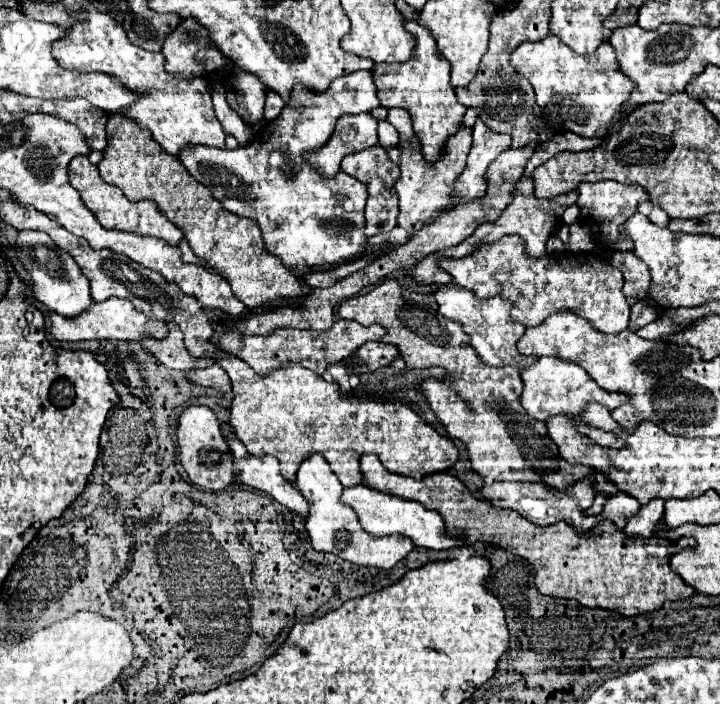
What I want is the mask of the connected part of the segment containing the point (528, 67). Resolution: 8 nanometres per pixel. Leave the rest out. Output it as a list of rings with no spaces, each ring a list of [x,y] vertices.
[[[549,34],[541,42],[523,42],[517,46],[511,54],[511,64],[519,76],[531,82],[537,94],[537,104],[541,108],[557,104],[561,128],[583,138],[605,138],[607,124],[611,124],[611,120],[623,112],[623,104],[627,102],[631,88],[635,88],[631,80],[619,72],[615,50],[607,42],[603,42],[595,54],[581,56],[557,36]]]

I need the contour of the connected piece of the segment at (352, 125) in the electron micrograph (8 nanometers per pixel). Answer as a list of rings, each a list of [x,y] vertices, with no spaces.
[[[371,114],[341,116],[333,136],[317,150],[305,154],[305,162],[321,176],[331,178],[339,172],[339,164],[347,154],[361,152],[377,144],[377,120]]]

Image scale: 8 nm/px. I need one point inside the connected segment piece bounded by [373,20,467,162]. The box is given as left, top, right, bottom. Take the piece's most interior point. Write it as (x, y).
(421, 86)

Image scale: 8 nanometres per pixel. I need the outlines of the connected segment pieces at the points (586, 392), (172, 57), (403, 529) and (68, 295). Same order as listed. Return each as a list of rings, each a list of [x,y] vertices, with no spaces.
[[[539,358],[535,364],[531,364],[529,368],[521,370],[521,380],[523,380],[523,394],[521,394],[521,404],[525,408],[525,412],[537,420],[547,420],[555,414],[581,414],[587,404],[597,402],[603,404],[605,408],[613,410],[621,404],[627,402],[625,394],[619,392],[605,392],[603,388],[599,388],[595,384],[595,380],[591,380],[591,376],[575,362],[567,362],[561,358]]]
[[[193,18],[181,20],[181,26],[175,32],[171,32],[163,44],[167,72],[171,72],[177,78],[201,76],[205,70],[203,64],[195,60],[195,54],[199,52],[199,48],[207,46],[211,46],[207,30],[203,30]]]
[[[367,486],[345,488],[341,500],[343,500],[343,504],[351,506],[351,508],[357,512],[363,530],[365,530],[367,534],[371,534],[371,536],[401,534],[401,536],[411,538],[415,546],[427,548],[427,550],[449,550],[449,548],[463,546],[463,544],[465,544],[465,536],[447,534],[443,518],[441,518],[437,512],[427,510],[423,504],[419,504],[419,502],[415,502],[415,500],[403,500],[403,498],[399,498],[399,496],[383,494],[383,492],[379,492],[379,490],[367,488]]]
[[[19,232],[13,248],[17,250],[19,262],[25,266],[29,272],[29,280],[33,286],[33,296],[43,302],[49,310],[65,316],[65,318],[75,318],[79,316],[89,304],[93,304],[91,294],[89,294],[89,280],[83,276],[75,260],[63,252],[55,242],[43,234],[43,232]]]

